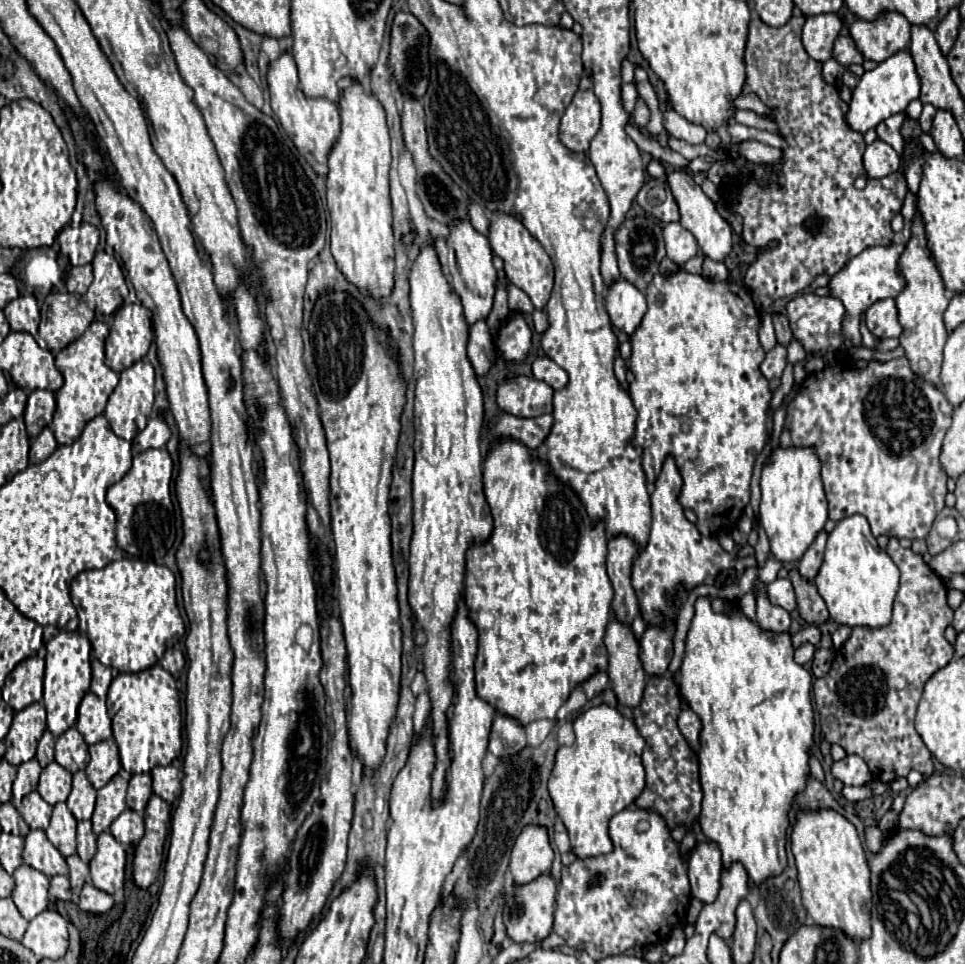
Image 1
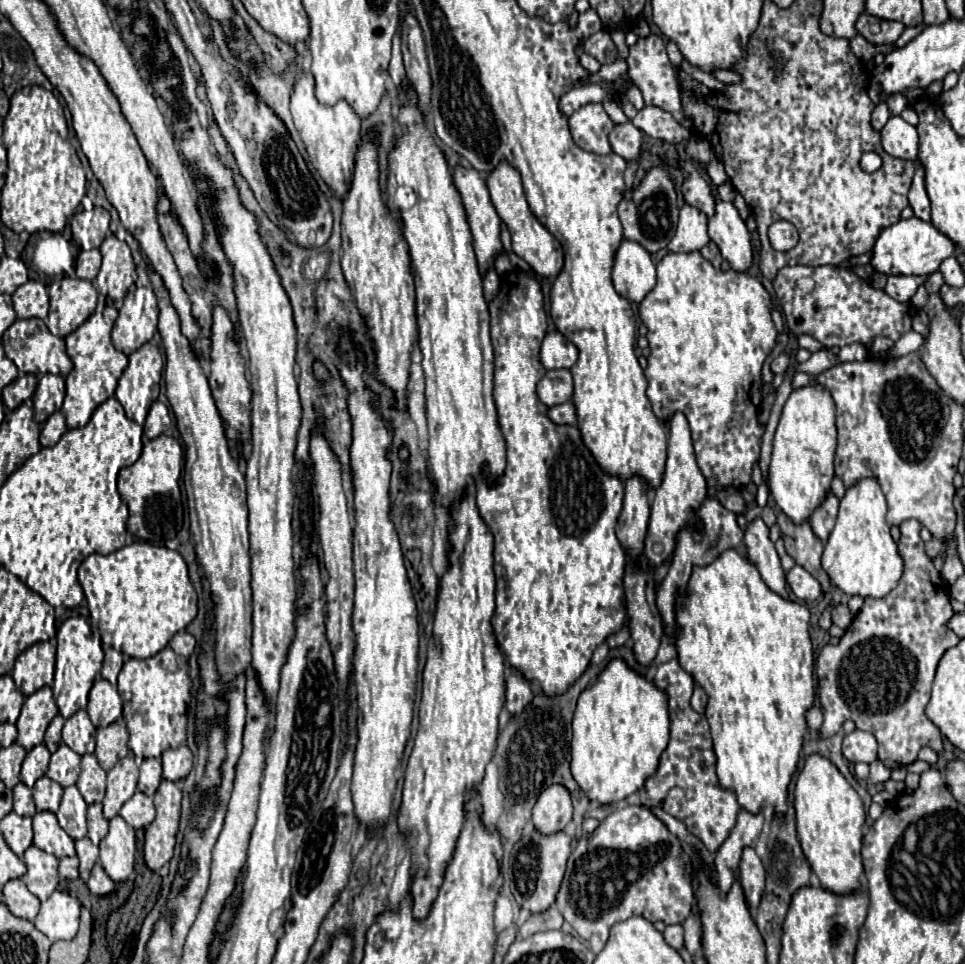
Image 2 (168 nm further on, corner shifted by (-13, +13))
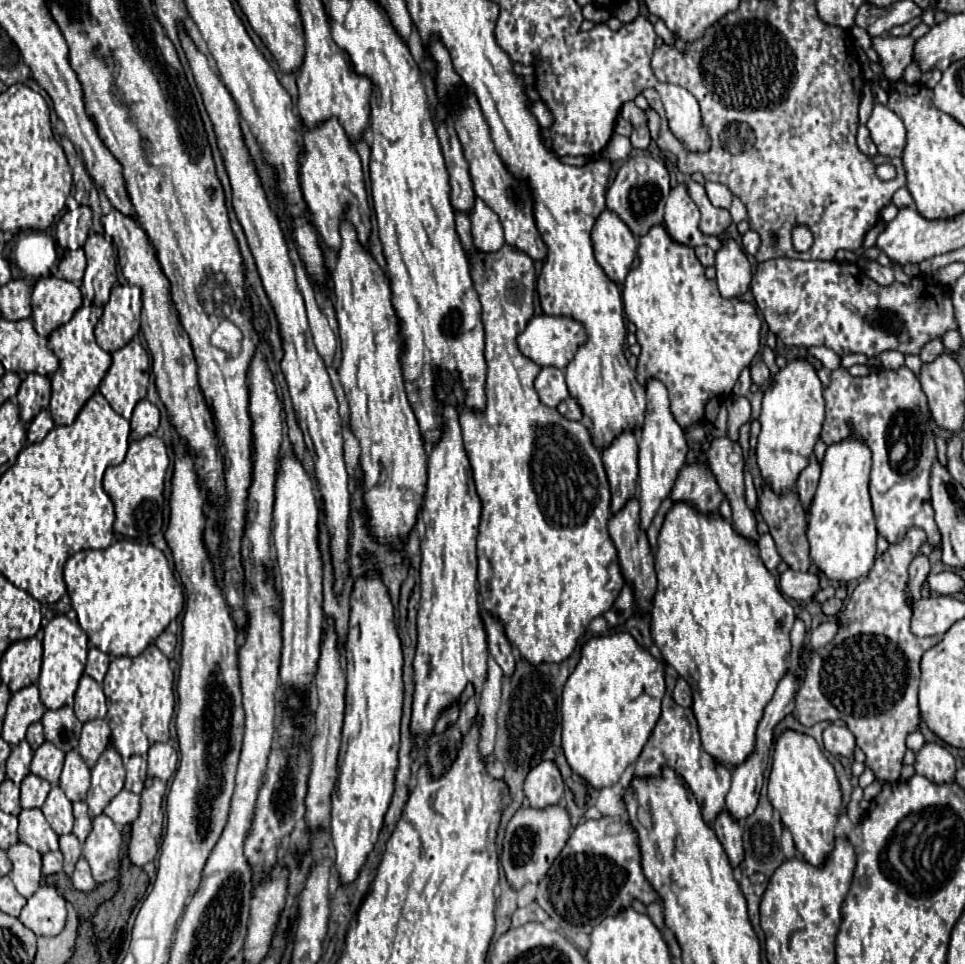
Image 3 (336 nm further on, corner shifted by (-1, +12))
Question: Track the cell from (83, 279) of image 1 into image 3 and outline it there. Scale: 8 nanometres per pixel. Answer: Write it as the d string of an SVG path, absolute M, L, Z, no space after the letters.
M82 249L76 251L65 251L58 264L58 275L60 278L68 279L76 285L82 283L82 275L86 269L86 257Z

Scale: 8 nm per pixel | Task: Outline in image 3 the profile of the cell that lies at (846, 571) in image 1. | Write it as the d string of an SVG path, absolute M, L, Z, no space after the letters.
M850 435L838 443L828 445L822 459L822 475L808 507L806 537L810 543L810 557L818 569L832 581L852 583L874 565L876 555L876 525L872 503L868 495L872 451L860 437Z

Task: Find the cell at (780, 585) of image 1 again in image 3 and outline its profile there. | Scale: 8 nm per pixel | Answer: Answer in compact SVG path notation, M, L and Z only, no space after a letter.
M788 569L780 575L780 589L790 599L806 601L806 599L812 599L820 591L820 577L808 571Z

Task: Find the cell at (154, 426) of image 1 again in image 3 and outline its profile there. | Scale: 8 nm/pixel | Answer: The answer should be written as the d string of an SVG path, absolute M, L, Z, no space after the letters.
M142 399L134 413L132 413L132 431L130 431L130 439L142 439L146 435L152 435L156 429L158 429L158 423L160 423L160 411L148 401L148 399Z

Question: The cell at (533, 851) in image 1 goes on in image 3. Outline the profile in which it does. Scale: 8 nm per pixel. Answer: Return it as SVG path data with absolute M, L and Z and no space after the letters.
M540 761L524 781L524 795L532 807L548 807L562 801L564 781L554 761Z

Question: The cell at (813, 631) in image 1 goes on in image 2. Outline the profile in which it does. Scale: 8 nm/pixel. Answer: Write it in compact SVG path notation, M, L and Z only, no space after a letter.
M840 604L840 606L836 606L836 608L832 610L832 622L834 622L836 626L840 626L842 630L848 628L848 624L852 622L852 614L850 614L850 610L848 610L846 604Z

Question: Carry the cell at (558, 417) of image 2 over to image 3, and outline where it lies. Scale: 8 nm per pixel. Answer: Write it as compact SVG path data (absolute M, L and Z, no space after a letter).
M568 397L564 399L560 405L558 405L558 411L566 417L566 419L574 419L574 421L582 421L584 419L584 413L578 405L578 401L574 397Z

